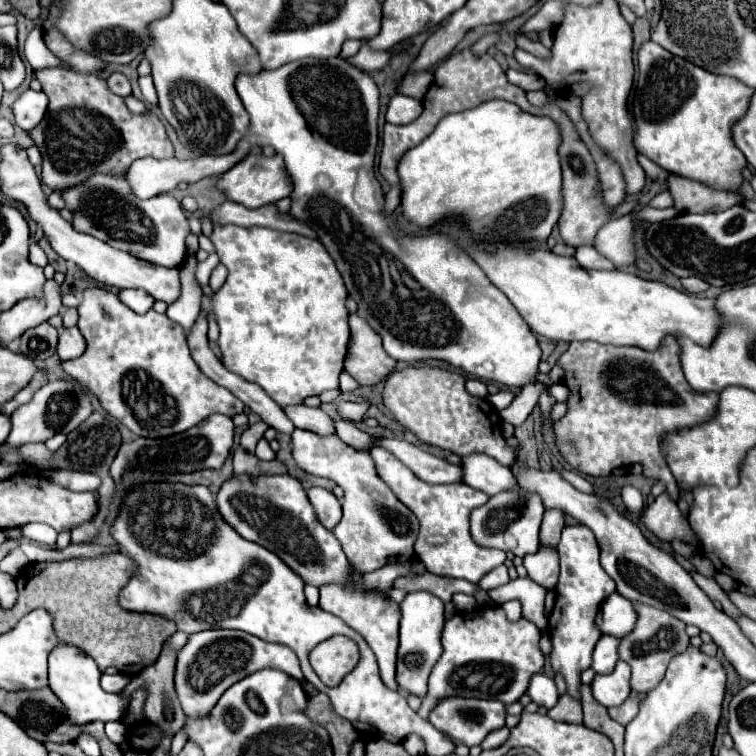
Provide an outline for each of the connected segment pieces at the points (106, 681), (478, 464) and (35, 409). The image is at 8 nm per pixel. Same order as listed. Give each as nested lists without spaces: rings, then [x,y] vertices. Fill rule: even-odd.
[[[103,674],[101,676],[101,686],[107,690],[107,692],[121,692],[131,680],[125,676],[125,674],[115,674],[115,676],[109,676],[109,674]]]
[[[473,454],[463,458],[463,480],[475,490],[485,492],[489,498],[517,488],[511,470],[485,454]]]
[[[51,380],[35,392],[35,396],[29,404],[23,404],[21,408],[17,408],[11,414],[11,432],[7,436],[7,444],[13,448],[19,448],[19,446],[31,444],[31,442],[45,442],[59,432],[69,434],[89,414],[93,414],[93,408],[85,394],[85,388],[81,388],[79,384],[73,384],[73,382],[65,382],[65,380]]]

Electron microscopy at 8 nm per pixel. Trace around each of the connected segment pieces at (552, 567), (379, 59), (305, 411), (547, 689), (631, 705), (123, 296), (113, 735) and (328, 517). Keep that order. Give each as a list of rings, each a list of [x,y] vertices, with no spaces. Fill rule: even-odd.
[[[539,548],[537,554],[529,554],[523,558],[523,566],[529,572],[529,578],[543,586],[545,590],[553,590],[559,576],[559,558],[553,548]]]
[[[363,40],[361,50],[359,50],[349,62],[353,62],[355,66],[359,66],[359,68],[365,70],[365,72],[377,72],[377,70],[383,70],[383,68],[389,64],[391,54],[389,54],[389,52],[371,52],[365,44],[367,44],[367,40]]]
[[[301,404],[301,406],[289,406],[285,410],[285,414],[301,430],[309,430],[309,432],[315,432],[319,436],[335,434],[333,420],[321,408],[309,408],[309,406]]]
[[[535,674],[529,682],[529,688],[527,688],[527,694],[529,698],[539,704],[541,708],[553,708],[557,704],[557,688],[555,688],[555,682],[553,678],[545,676],[545,674]]]
[[[629,696],[621,706],[615,706],[615,708],[609,708],[609,716],[619,722],[619,724],[627,724],[633,720],[633,716],[637,714],[637,708],[639,708],[639,702],[641,702],[641,696]]]
[[[119,290],[117,292],[117,296],[119,296],[119,300],[125,304],[125,306],[129,306],[133,312],[137,312],[137,314],[145,314],[147,310],[151,310],[151,306],[153,306],[153,298],[147,294],[147,292],[143,292],[143,290]]]
[[[107,722],[105,724],[105,734],[111,742],[123,742],[127,738],[127,728],[123,728],[121,722]]]
[[[309,488],[307,498],[309,498],[319,522],[327,530],[333,530],[341,520],[341,504],[333,496],[333,492],[329,492],[325,488]]]

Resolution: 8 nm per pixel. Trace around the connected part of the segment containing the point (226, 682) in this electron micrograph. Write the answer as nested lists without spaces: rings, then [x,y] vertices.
[[[205,630],[191,634],[187,644],[179,650],[175,662],[175,692],[183,712],[193,718],[207,716],[229,686],[263,668],[275,668],[303,680],[299,660],[291,648],[263,642],[241,630]]]

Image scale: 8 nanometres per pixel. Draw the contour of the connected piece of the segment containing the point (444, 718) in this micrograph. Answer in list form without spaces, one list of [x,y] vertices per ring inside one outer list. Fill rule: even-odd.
[[[447,698],[441,700],[439,706],[435,706],[435,712],[431,712],[429,722],[439,730],[445,732],[445,736],[455,744],[465,746],[477,746],[483,742],[483,738],[493,732],[495,728],[505,726],[505,704],[499,700],[477,700],[477,698]]]

